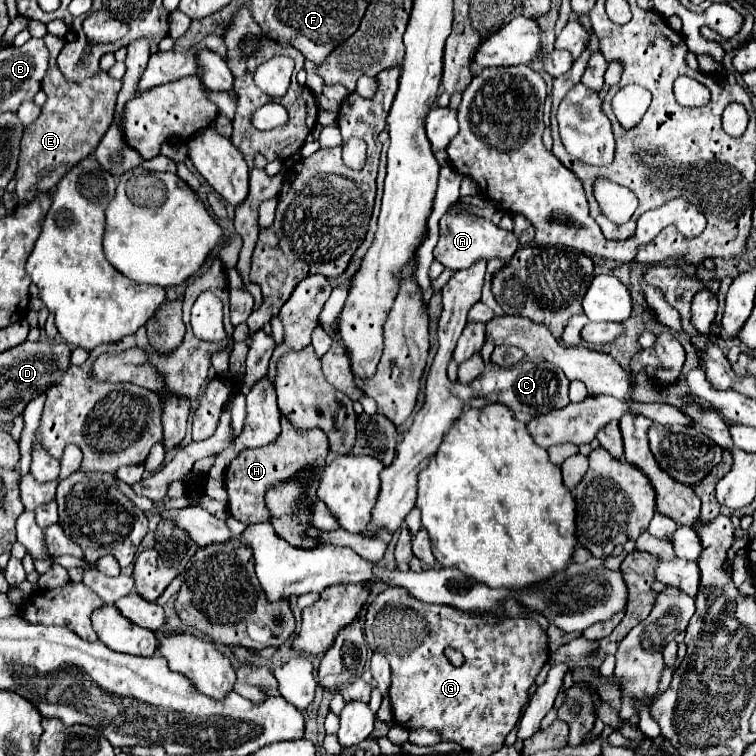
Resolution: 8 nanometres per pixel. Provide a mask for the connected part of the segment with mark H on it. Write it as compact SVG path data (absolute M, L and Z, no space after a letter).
M282 420L282 436L278 436L278 440L274 440L274 444L268 444L264 448L248 448L244 452L238 454L238 458L234 458L230 462L230 466L226 468L224 480L226 480L226 490L228 490L228 512L230 516L234 516L236 520L244 522L244 524L258 524L258 522L270 522L270 512L266 508L266 492L278 484L290 482L298 476L310 476L316 478L322 468L324 468L324 460L328 456L328 444L326 444L326 436L322 436L322 432L314 430L314 432L294 432L294 428L290 428L286 424L286 420Z

